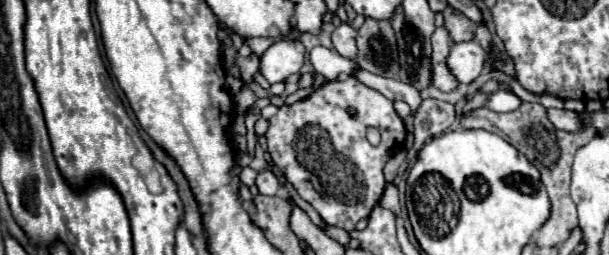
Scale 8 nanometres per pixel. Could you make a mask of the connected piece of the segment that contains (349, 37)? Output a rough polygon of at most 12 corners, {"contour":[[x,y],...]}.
{"contour":[[350,23],[334,29],[334,49],[346,59],[356,57],[356,31]]}

